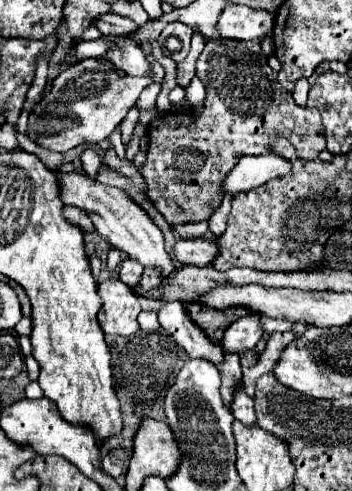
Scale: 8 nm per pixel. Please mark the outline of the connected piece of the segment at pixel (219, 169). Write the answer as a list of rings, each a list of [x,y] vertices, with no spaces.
[[[259,39],[205,43],[195,75],[207,89],[203,111],[193,113],[193,109],[181,107],[151,119],[147,159],[141,167],[149,199],[173,225],[207,221],[215,213],[221,201],[221,183],[241,155],[273,153],[269,147],[273,139],[289,139],[301,159],[315,159],[325,149],[319,111],[299,107],[291,93],[277,83],[277,73],[267,65]]]

